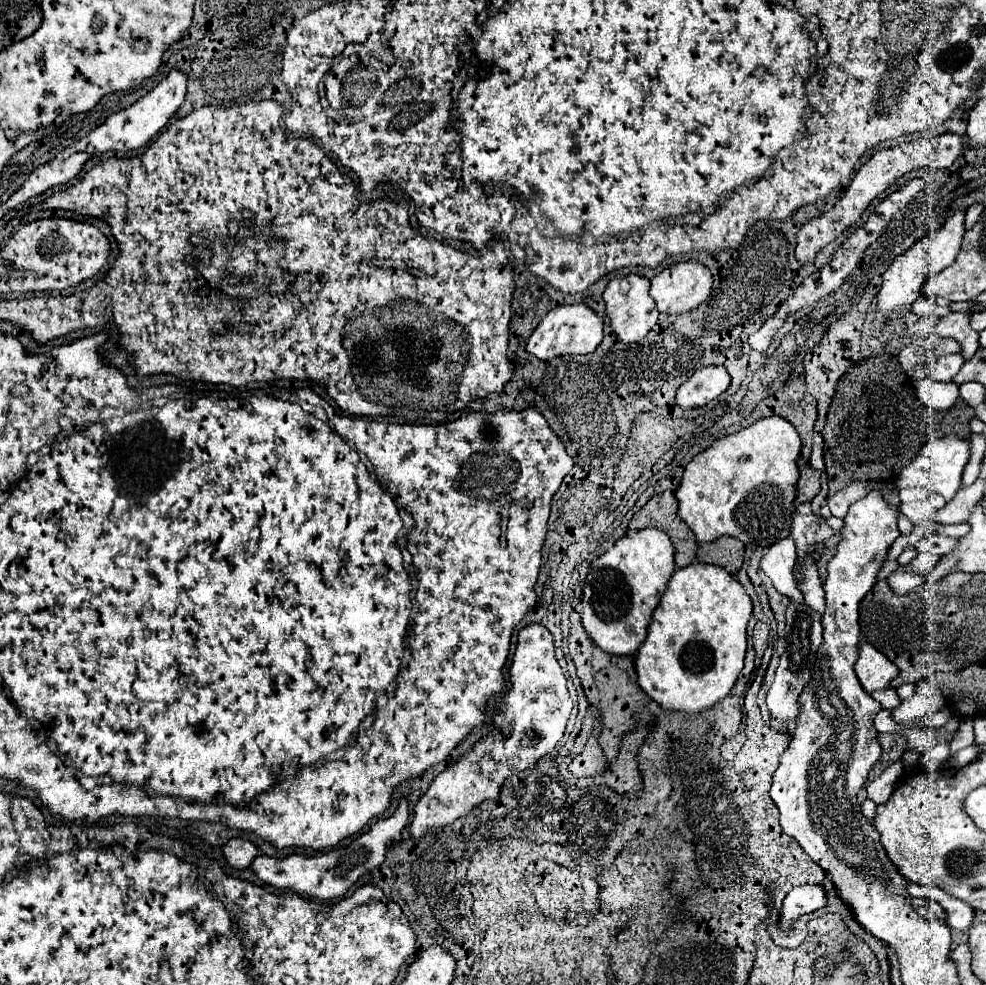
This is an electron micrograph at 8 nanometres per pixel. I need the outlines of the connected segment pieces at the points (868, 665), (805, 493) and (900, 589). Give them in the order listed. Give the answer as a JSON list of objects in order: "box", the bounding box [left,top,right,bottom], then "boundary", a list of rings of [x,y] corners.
[{"box":[854,643,898,693],"boundary":[[[862,643],[860,657],[854,665],[854,673],[864,691],[872,693],[890,687],[892,679],[896,679],[898,675],[898,669],[886,655],[876,651],[870,643]]]},{"box":[796,463,820,503],"boundary":[[[808,463],[800,465],[800,479],[798,479],[798,495],[796,495],[796,503],[804,503],[816,497],[820,489],[820,473],[816,469],[812,469]]]},{"box":[888,569,922,593],"boundary":[[[896,569],[890,573],[888,581],[890,581],[890,587],[896,591],[896,593],[908,593],[910,589],[916,589],[916,585],[922,583],[922,575],[918,573],[912,573],[912,571],[904,571],[904,569]]]}]

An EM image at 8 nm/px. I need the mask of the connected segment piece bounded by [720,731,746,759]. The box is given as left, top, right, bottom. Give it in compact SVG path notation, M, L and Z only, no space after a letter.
M738 731L732 739L728 739L724 745L722 745L722 757L724 759L734 759L736 755L738 755L738 751L740 751L740 747L744 745L744 741L746 741L746 735L742 733L742 731Z

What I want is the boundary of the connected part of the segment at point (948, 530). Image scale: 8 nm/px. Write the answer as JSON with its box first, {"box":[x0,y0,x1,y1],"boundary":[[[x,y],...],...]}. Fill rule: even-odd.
{"box":[938,525,970,537],"boundary":[[[940,525],[938,533],[940,535],[950,535],[950,537],[964,537],[970,531],[970,525]]]}

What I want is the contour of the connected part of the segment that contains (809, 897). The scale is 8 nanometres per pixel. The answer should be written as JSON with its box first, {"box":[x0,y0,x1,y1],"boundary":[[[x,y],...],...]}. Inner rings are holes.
{"box":[780,885,826,929],"boundary":[[[804,885],[804,887],[794,887],[782,905],[782,919],[780,927],[782,929],[792,929],[792,923],[806,913],[814,913],[826,905],[826,893],[822,885]]]}

